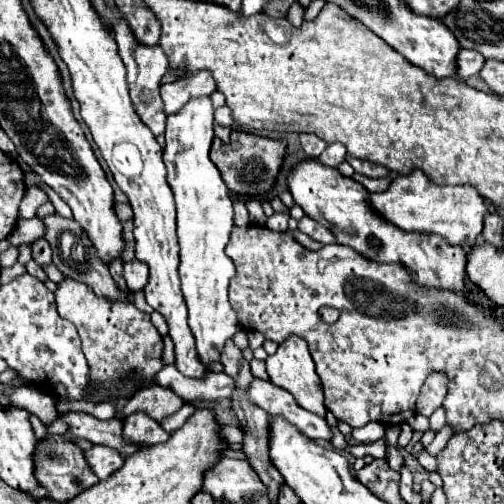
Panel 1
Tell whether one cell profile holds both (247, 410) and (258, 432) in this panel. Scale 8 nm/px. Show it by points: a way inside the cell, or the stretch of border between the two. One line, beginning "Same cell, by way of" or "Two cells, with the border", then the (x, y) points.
Same cell, by way of (256, 432)

